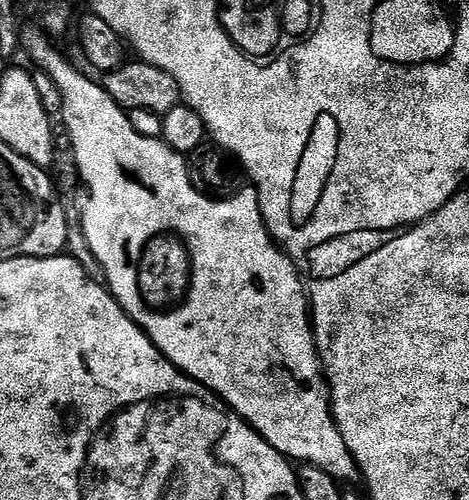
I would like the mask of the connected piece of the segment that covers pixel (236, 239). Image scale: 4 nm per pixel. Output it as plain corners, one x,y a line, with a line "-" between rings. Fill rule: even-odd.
26,25
22,29
19,46
37,65
36,69
51,76
59,88
59,118
71,136
71,155
89,193
89,199
81,206
83,232
103,268
109,293
172,366
204,389
213,391
271,448
294,463
323,468
323,472
342,484
358,481
357,462
333,418
329,380
313,338
307,283
265,227
256,189
248,188
234,198
202,192
189,176
186,155
176,154
161,138
139,136
131,128
128,113
111,100
104,85
92,82
83,71
76,70
53,43
56,41
37,26

